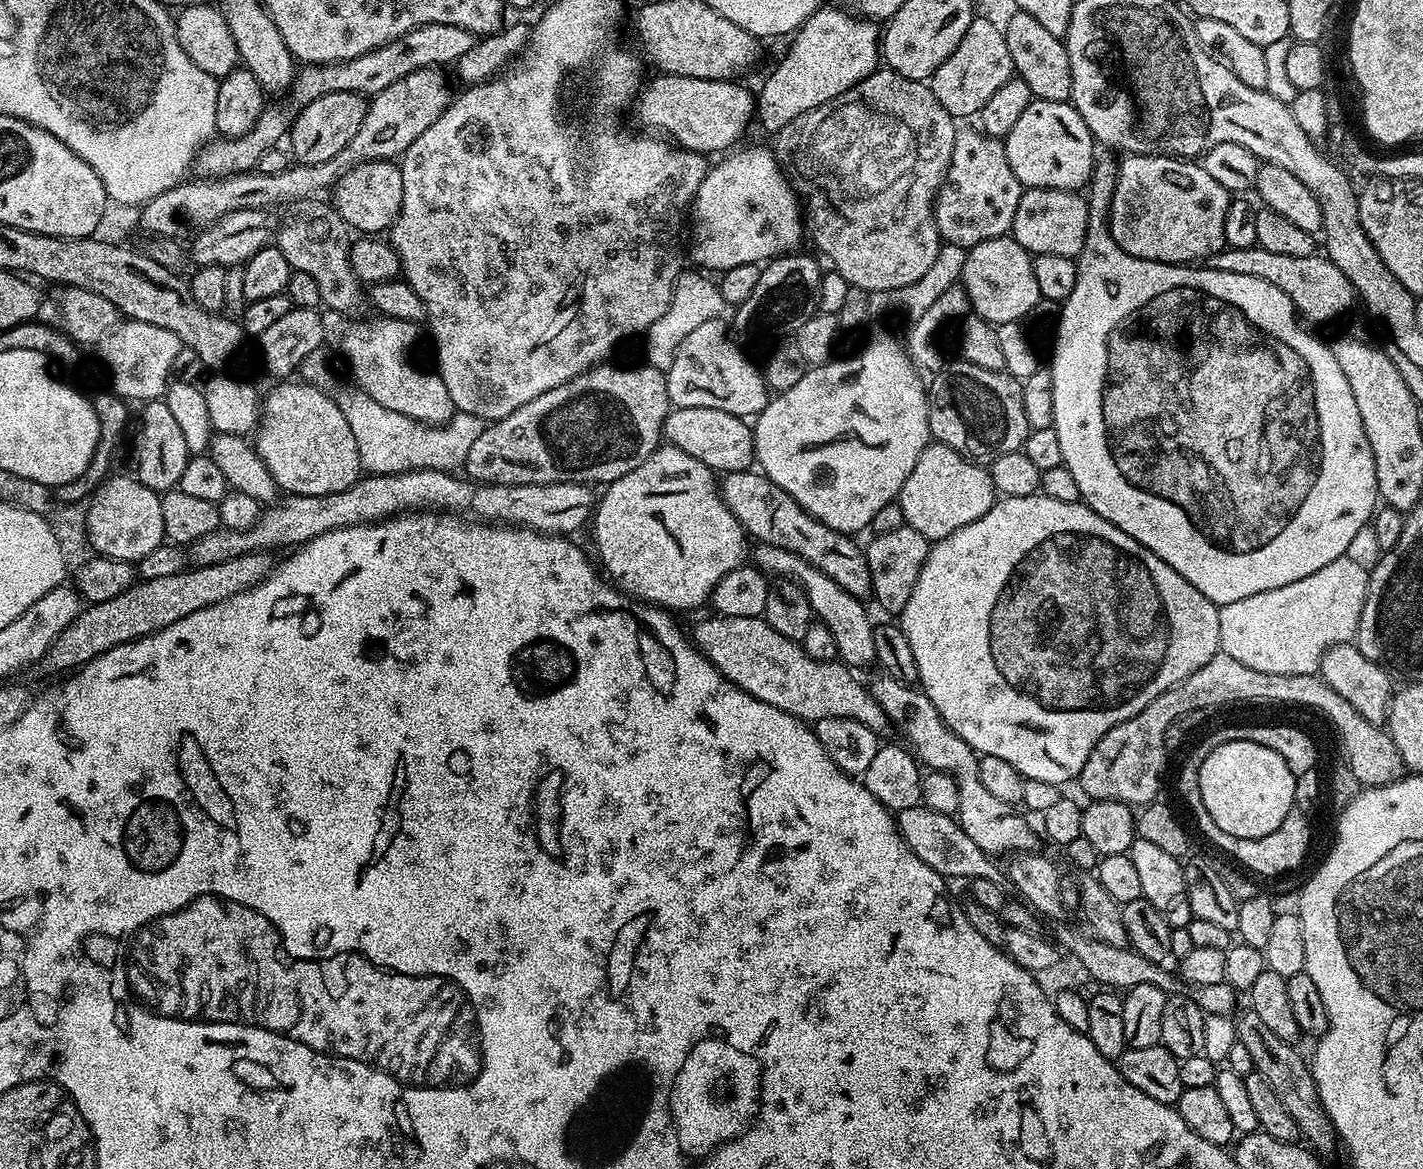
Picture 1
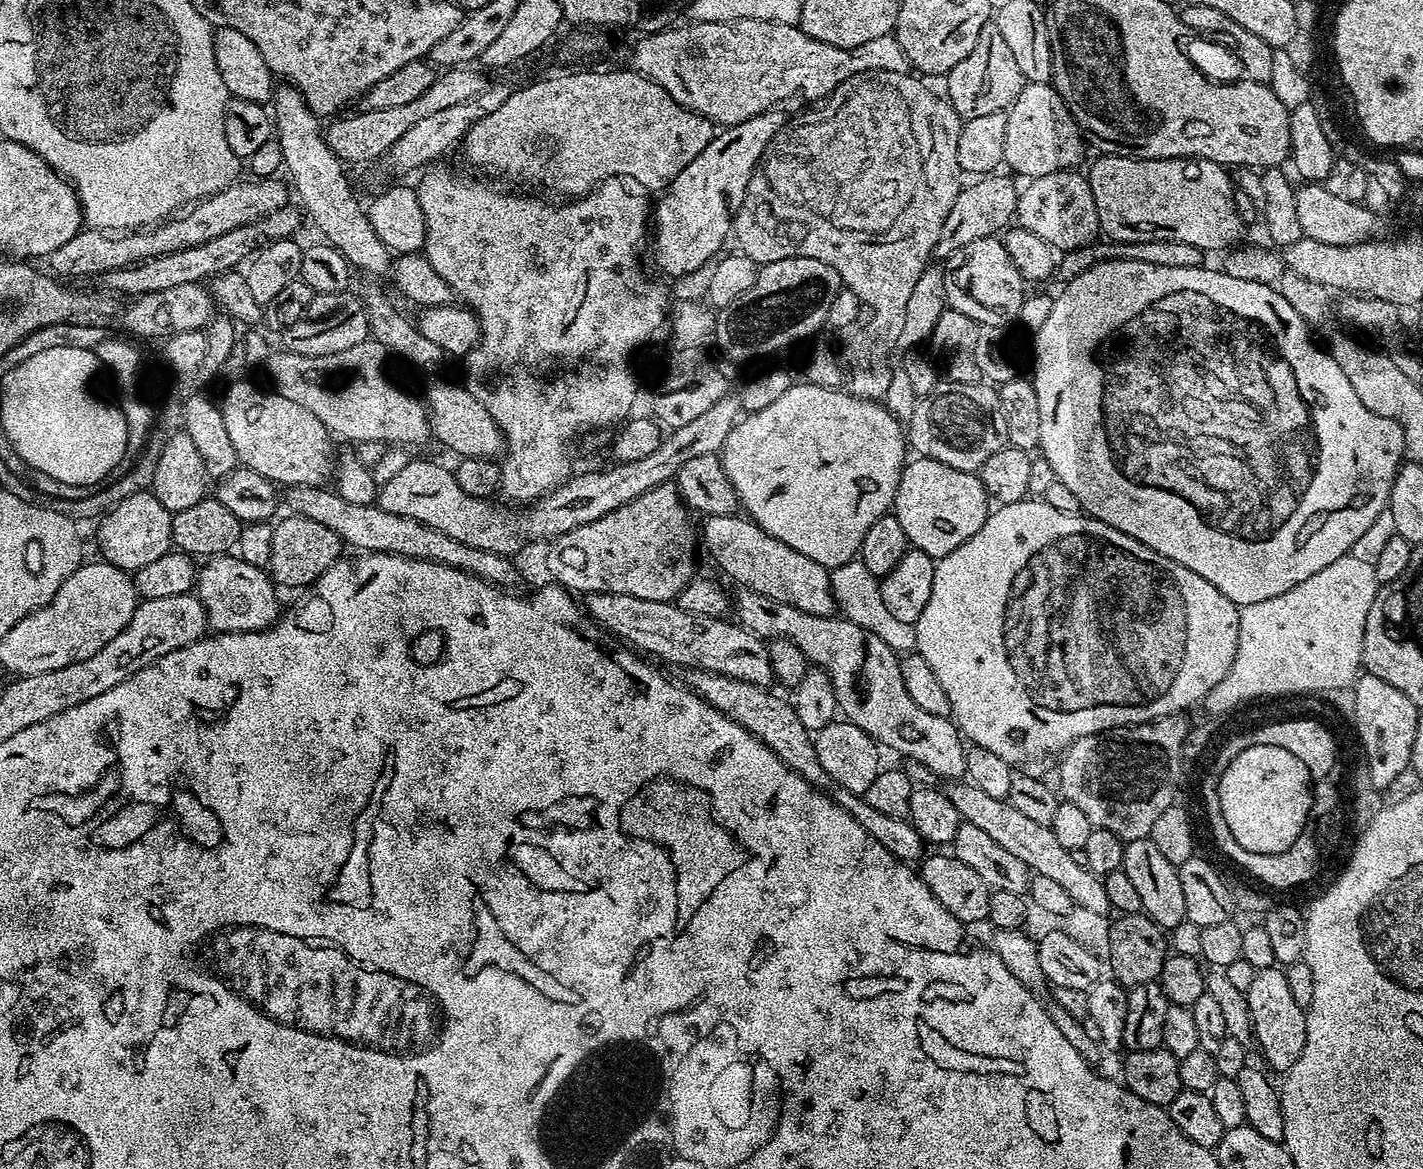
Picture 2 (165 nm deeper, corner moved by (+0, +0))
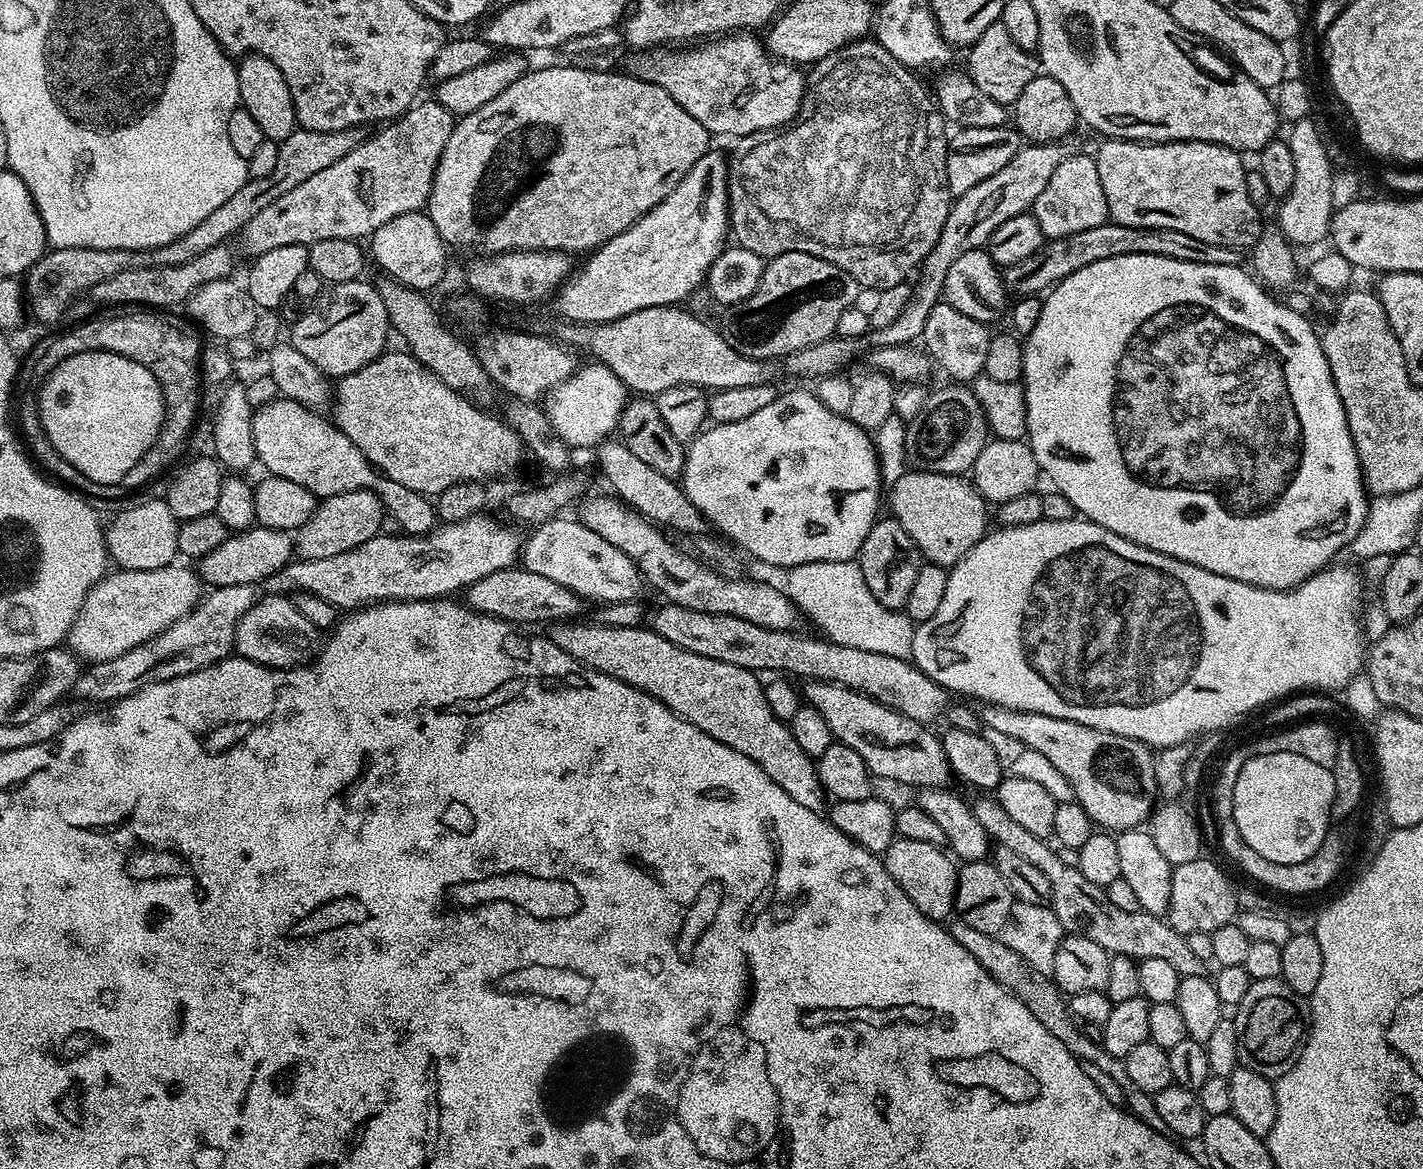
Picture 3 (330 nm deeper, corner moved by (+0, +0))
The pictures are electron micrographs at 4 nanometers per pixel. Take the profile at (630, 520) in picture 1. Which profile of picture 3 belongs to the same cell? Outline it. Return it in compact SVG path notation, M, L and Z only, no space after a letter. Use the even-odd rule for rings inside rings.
M549 518L533 527L532 537L522 544L522 564L542 578L550 578L577 592L585 601L596 600L600 604L620 604L623 600L635 600L641 595L642 577L636 564L618 546L610 546L606 538L598 538L579 519L560 520Z

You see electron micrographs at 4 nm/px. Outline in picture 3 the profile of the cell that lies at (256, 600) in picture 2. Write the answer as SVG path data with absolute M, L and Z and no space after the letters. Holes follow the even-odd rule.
M264 594L238 622L235 655L267 668L302 668L311 664L322 644L321 633L298 614L295 603L284 594Z

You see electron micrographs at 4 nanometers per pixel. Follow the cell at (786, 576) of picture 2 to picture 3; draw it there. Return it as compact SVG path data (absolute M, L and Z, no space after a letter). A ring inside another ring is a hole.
M619 442L601 443L595 449L594 455L600 463L601 474L608 479L609 486L613 488L609 489L633 512L651 521L653 525L663 526L665 529L674 528L678 532L688 532L687 534L700 534L705 531L703 512L694 507L673 477L658 474L658 470L650 470L646 462L634 458L634 454L630 454L630 450L626 450L626 446Z

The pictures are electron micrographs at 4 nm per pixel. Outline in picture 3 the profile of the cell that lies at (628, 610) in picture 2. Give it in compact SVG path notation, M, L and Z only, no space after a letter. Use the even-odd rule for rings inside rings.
M523 566L503 568L494 574L486 574L486 578L478 578L466 590L467 607L473 612L481 612L483 616L493 616L499 620L517 626L523 624L540 624L545 622L572 622L580 612L582 598L577 592L571 592L566 586L542 578L542 574L534 574Z

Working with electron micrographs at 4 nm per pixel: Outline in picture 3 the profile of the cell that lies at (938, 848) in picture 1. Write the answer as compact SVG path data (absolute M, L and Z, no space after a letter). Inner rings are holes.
M552 622L547 625L547 639L558 646L570 658L579 660L585 668L593 668L634 686L662 702L674 714L686 722L698 726L710 738L746 754L798 806L823 813L826 793L816 769L816 760L794 742L791 727L777 718L766 702L764 684L757 673L742 666L730 666L730 662L718 662L714 658L702 658L702 654L690 654L674 642L666 642L651 627L615 628L591 622Z

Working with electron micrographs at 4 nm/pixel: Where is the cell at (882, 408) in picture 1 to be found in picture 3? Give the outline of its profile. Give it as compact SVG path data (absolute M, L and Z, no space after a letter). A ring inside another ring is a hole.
M781 391L776 400L770 402L770 406L758 410L755 414L750 414L750 418L742 418L742 422L705 427L700 435L687 445L684 454L682 491L690 498L694 507L703 512L705 521L711 527L713 524L717 528L715 531L721 537L727 538L729 541L736 540L735 547L741 553L743 553L742 551L749 552L754 559L761 560L764 564L773 564L774 567L781 568L781 570L787 570L806 562L856 560L859 557L862 542L866 542L866 534L870 534L873 524L878 519L876 510L880 506L880 490L882 490L882 483L873 437L865 429L858 427L853 420L849 420L847 416L834 414L834 410L827 408L811 391Z

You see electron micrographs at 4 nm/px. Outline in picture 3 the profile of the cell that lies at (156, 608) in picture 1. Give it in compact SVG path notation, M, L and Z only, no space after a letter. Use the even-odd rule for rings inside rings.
M368 489L327 496L317 505L314 516L296 530L295 553L304 560L332 558L345 553L379 535L382 518L384 519L383 504L376 493Z

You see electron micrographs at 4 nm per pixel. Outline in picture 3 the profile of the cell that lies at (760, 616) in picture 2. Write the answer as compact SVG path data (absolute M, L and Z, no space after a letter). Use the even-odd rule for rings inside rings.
M612 494L607 495L579 501L580 523L594 530L598 538L606 538L610 546L618 546L622 554L630 557L641 577L646 578L647 583L649 580L664 595L663 599L667 603L680 604L683 608L693 608L699 612L713 612L716 616L746 618L746 622L754 622L770 630L787 632L797 627L798 609L787 591L780 589L779 592L774 585L759 584L756 580L732 580L736 578L715 572L681 545L680 549L674 541L667 540L659 527L633 512L623 500Z

